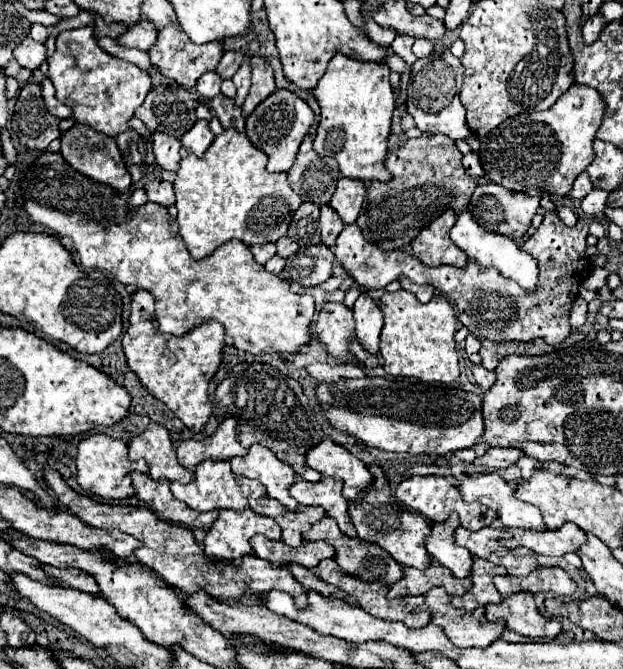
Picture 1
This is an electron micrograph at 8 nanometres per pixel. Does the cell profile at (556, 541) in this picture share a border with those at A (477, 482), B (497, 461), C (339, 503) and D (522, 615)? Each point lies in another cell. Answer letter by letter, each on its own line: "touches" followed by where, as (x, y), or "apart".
A: touches (523, 528)
B: apart
C: apart
D: apart

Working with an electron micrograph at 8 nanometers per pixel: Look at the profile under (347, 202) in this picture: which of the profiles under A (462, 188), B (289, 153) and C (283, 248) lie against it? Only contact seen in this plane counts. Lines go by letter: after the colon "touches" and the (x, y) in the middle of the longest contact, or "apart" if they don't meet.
A: touches (363, 203)
B: apart
C: apart

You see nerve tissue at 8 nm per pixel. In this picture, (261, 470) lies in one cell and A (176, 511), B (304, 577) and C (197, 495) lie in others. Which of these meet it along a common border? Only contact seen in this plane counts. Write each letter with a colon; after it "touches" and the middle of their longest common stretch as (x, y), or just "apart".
A: apart
B: apart
C: touches (247, 476)

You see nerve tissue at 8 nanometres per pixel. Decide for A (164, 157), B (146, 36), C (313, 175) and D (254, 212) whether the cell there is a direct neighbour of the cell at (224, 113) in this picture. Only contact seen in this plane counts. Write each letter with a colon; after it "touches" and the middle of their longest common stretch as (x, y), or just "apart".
A: apart
B: apart
C: apart
D: touches (235, 128)

